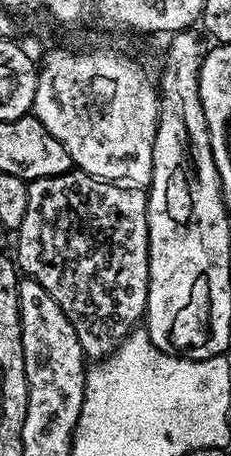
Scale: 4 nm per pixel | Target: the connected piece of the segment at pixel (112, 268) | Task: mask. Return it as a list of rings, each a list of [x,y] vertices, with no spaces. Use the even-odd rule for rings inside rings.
[[[81,171],[36,179],[27,184],[26,190],[28,211],[24,215],[24,223],[16,230],[17,268],[40,283],[40,287],[44,287],[44,291],[60,303],[60,311],[68,315],[68,323],[72,323],[76,339],[80,339],[82,356],[97,363],[116,352],[146,312],[150,282],[147,194],[141,188],[102,181]]]

